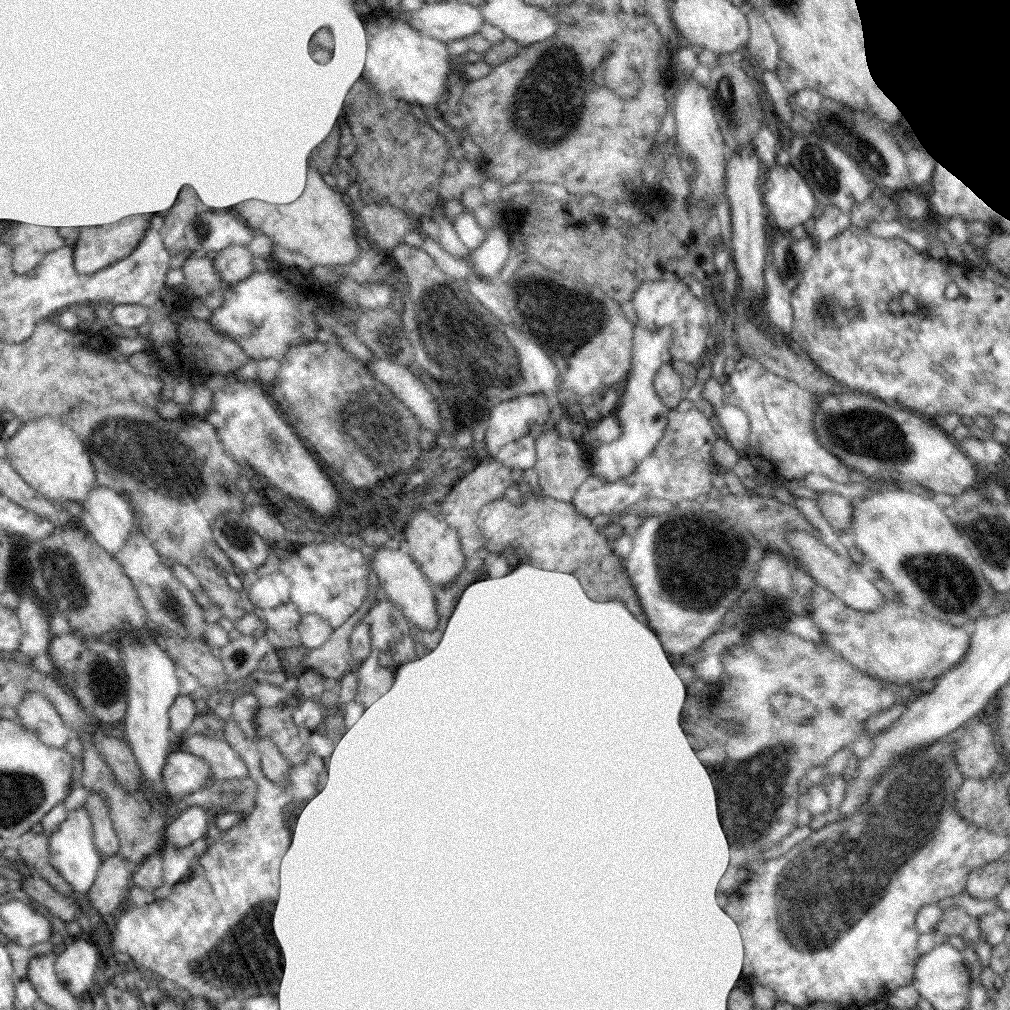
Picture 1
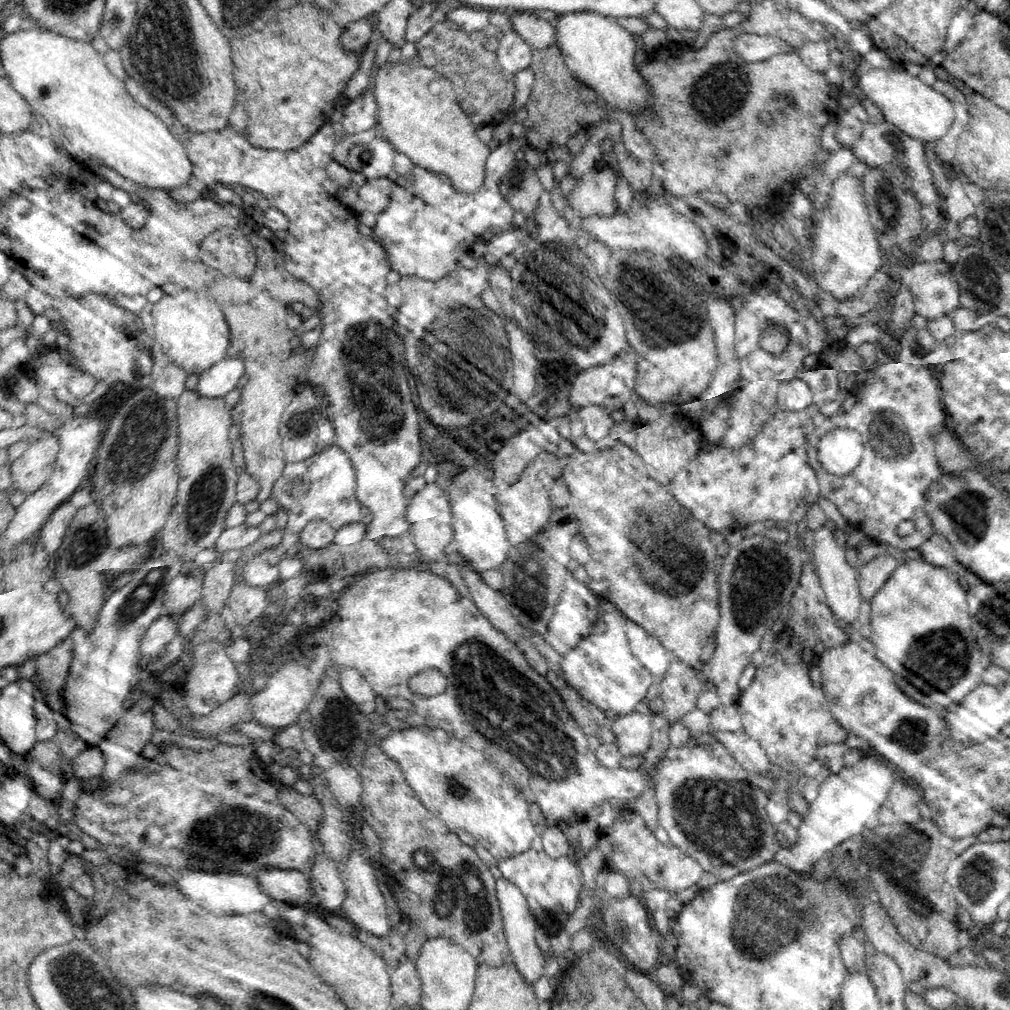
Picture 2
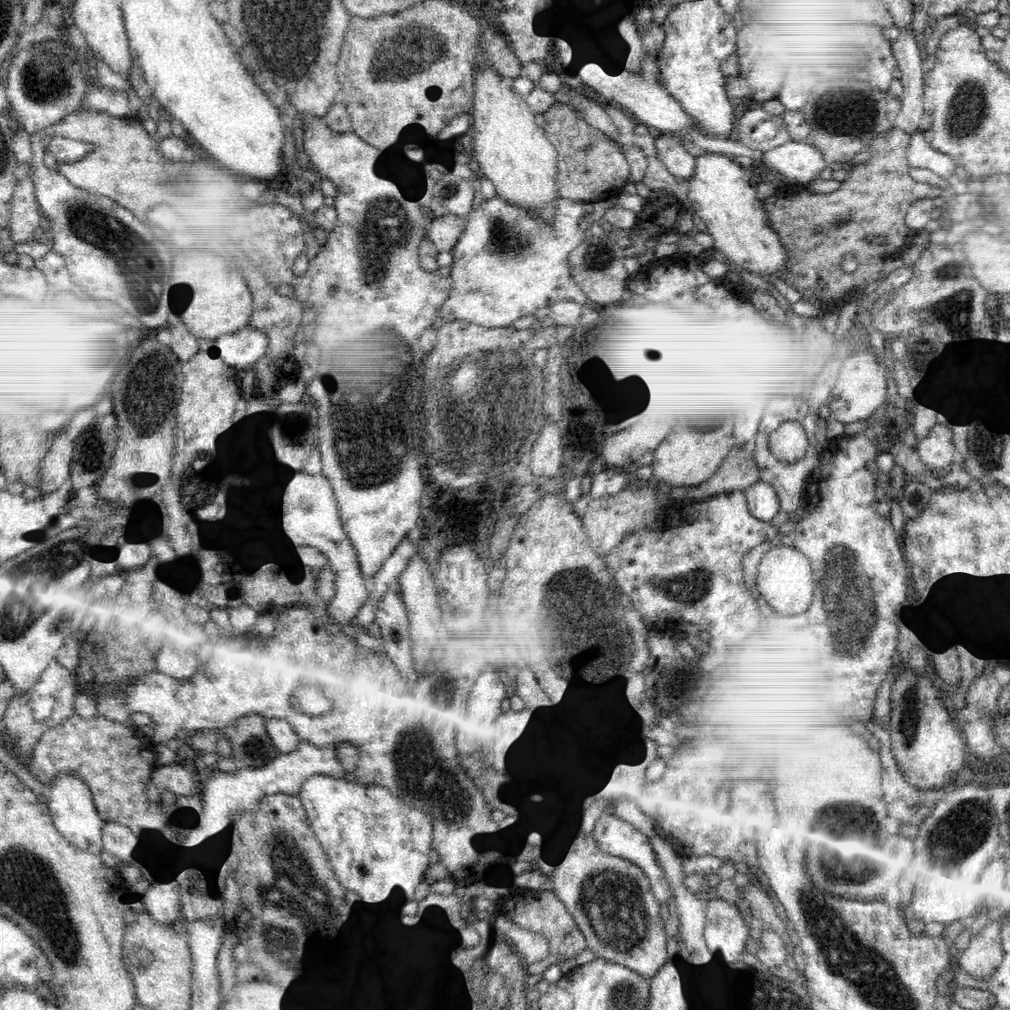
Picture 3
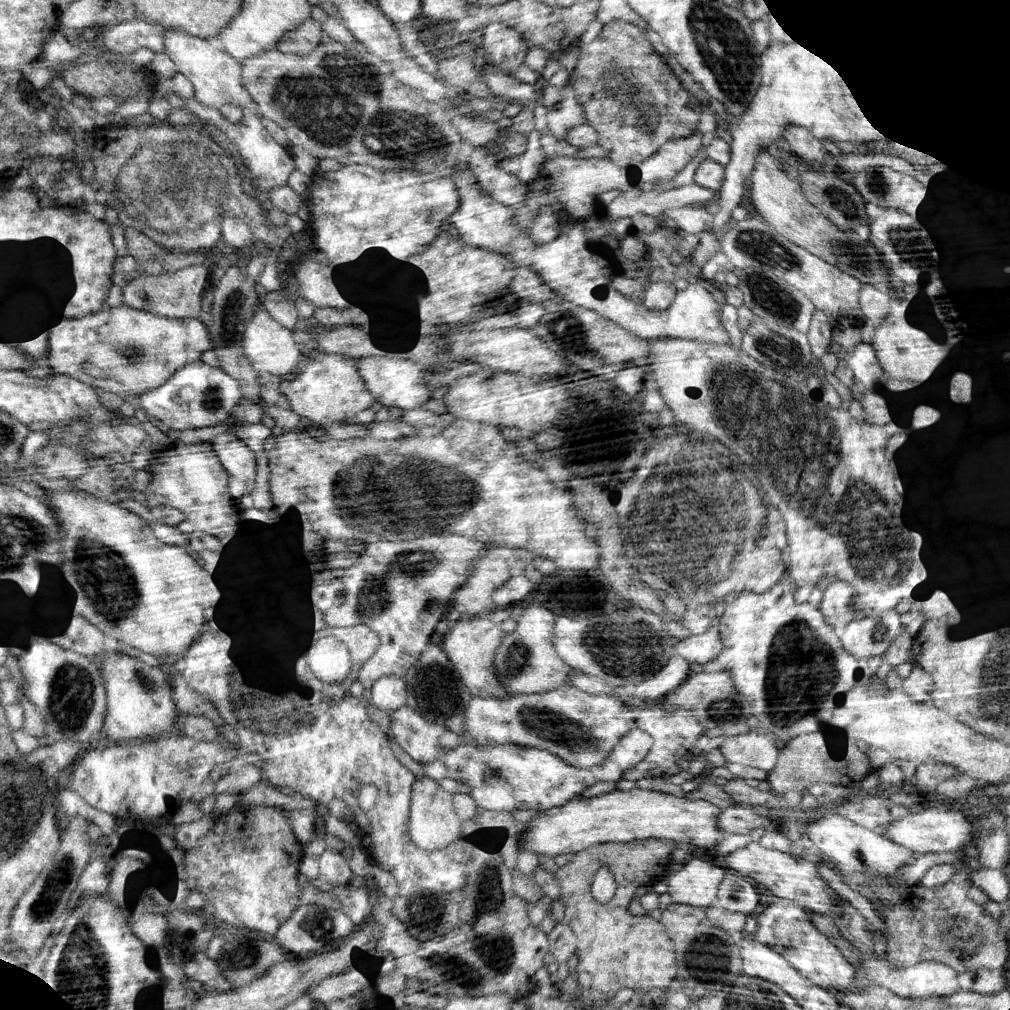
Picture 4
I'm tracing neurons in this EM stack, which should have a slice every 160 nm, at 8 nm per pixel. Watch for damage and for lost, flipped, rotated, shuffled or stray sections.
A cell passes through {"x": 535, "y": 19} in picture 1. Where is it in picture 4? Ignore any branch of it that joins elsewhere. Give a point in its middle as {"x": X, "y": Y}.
{"x": 693, "y": 886}

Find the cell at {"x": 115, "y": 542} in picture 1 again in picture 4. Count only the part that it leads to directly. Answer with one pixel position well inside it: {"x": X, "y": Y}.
{"x": 866, "y": 368}

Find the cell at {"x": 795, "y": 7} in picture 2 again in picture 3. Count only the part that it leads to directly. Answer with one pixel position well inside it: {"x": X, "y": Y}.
{"x": 920, "y": 156}

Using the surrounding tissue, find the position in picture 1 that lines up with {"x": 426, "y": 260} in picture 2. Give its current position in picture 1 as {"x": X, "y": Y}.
{"x": 298, "y": 325}

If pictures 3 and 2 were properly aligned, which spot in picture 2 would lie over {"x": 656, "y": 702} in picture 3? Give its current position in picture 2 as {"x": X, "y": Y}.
{"x": 744, "y": 601}

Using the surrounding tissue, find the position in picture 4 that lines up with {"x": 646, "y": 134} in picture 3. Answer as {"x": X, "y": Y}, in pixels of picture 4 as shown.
{"x": 800, "y": 820}

